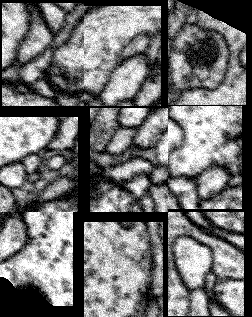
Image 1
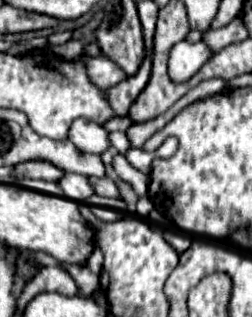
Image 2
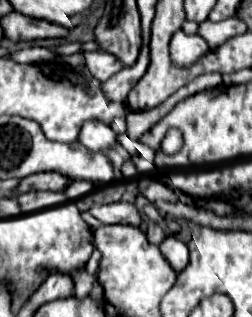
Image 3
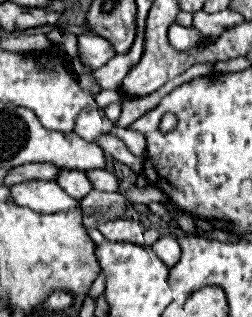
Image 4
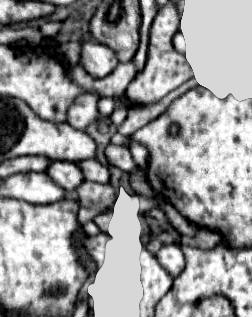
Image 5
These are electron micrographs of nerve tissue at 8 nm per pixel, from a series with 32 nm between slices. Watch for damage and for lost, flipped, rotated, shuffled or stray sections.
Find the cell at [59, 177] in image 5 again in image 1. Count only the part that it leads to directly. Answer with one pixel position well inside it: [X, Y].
[134, 112]

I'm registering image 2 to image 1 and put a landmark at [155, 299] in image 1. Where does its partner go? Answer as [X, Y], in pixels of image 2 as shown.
[229, 82]

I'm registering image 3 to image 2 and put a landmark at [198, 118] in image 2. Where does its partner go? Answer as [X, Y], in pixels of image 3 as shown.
[199, 113]

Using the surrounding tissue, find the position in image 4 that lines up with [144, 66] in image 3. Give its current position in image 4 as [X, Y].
[141, 55]

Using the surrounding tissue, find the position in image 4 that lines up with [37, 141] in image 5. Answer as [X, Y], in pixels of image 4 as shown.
[42, 149]

